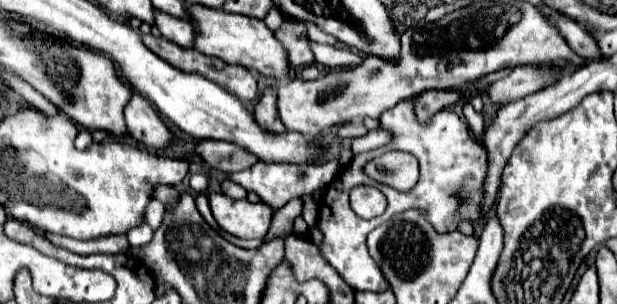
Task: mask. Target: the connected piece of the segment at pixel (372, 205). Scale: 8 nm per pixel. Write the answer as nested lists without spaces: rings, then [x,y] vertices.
[[[355,186],[351,190],[351,208],[359,218],[375,218],[387,206],[385,196],[373,186]]]

